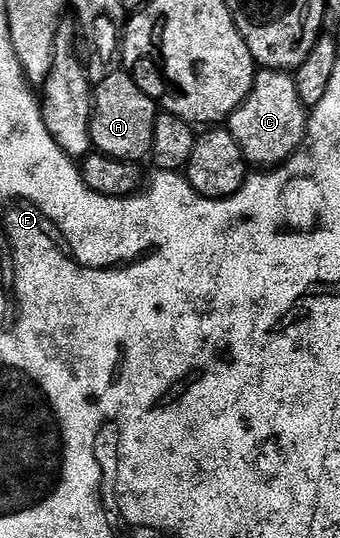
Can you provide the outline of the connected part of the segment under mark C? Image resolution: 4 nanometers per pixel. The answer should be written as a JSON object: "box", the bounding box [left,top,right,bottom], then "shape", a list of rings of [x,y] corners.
{"box":[226,70,308,169],"shape":[[[257,70],[252,84],[252,92],[245,97],[240,108],[226,121],[226,129],[232,135],[241,154],[244,155],[245,164],[256,166],[256,169],[275,169],[288,162],[301,143],[308,130],[308,115],[300,95],[296,92],[298,83],[289,72]]]}

